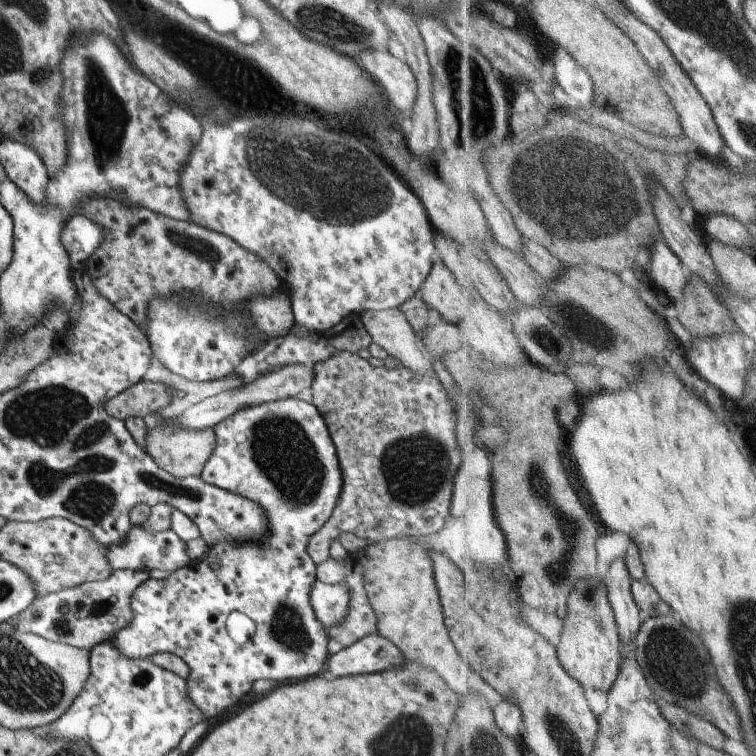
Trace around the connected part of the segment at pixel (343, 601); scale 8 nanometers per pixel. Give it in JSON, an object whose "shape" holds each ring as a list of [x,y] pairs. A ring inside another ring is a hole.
{"shape":[[[315,580],[309,596],[314,615],[326,629],[338,625],[348,615],[348,611],[350,610],[350,590],[346,584],[325,584]]]}

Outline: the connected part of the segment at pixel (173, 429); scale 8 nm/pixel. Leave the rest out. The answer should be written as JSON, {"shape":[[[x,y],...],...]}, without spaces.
{"shape":[[[155,415],[153,428],[146,428],[144,436],[144,450],[153,462],[175,478],[198,477],[205,461],[213,452],[216,444],[214,430],[211,427],[199,430],[178,427],[175,423],[168,423],[163,417]]]}

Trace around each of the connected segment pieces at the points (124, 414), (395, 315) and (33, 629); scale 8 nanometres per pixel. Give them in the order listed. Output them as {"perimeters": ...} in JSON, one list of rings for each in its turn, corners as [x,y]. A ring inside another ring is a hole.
{"perimeters":[[[[141,380],[107,399],[104,409],[108,415],[124,421],[129,417],[143,417],[150,412],[159,412],[170,404],[173,395],[183,396],[169,391],[162,384]]],[[[399,307],[362,311],[360,319],[371,342],[383,347],[388,355],[397,357],[401,365],[420,375],[435,375],[431,360],[417,344],[416,336]]],[[[117,569],[102,581],[91,581],[39,597],[8,622],[23,631],[50,641],[89,650],[94,644],[112,639],[134,617],[130,596],[136,586],[148,579],[148,571]]]]}

